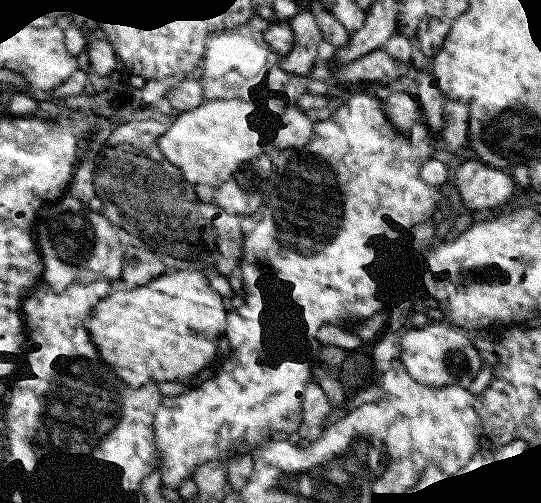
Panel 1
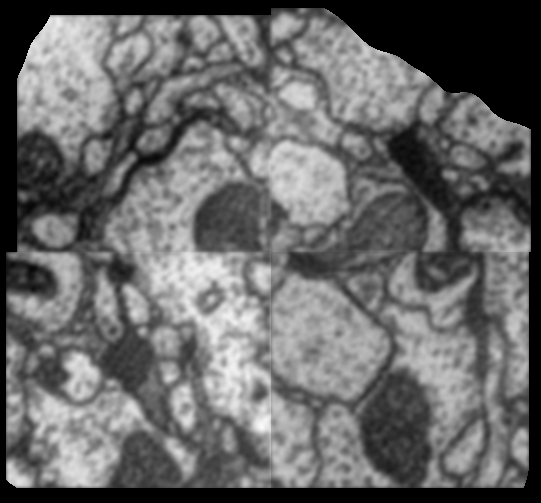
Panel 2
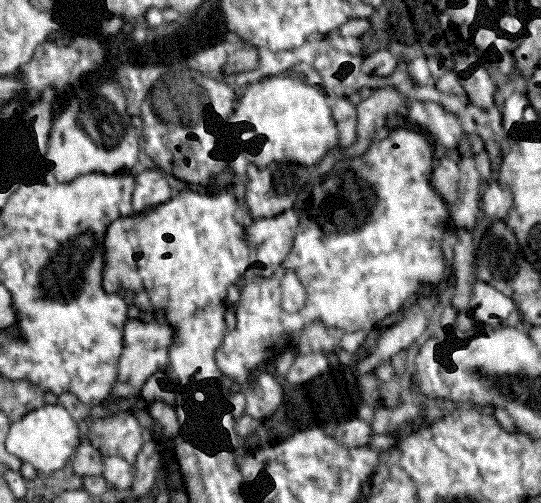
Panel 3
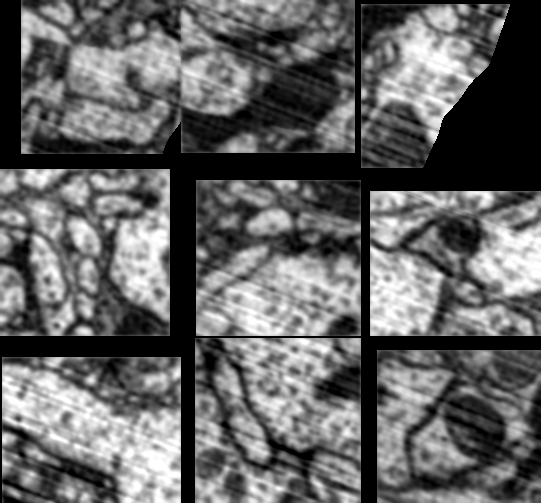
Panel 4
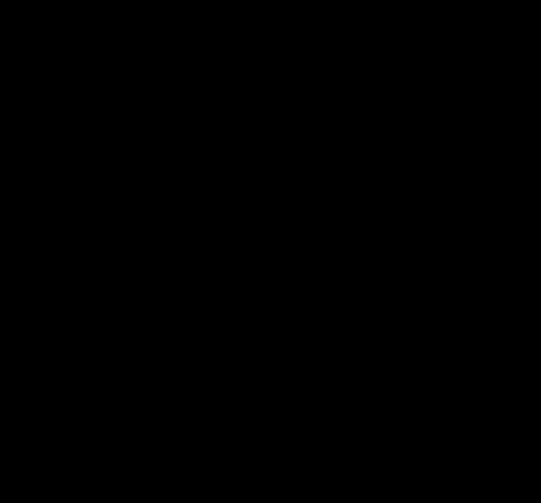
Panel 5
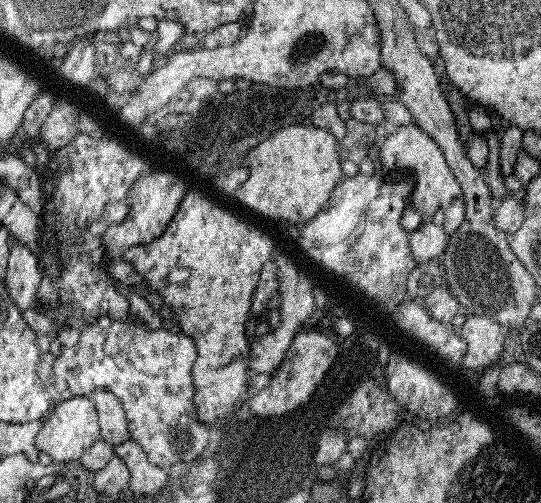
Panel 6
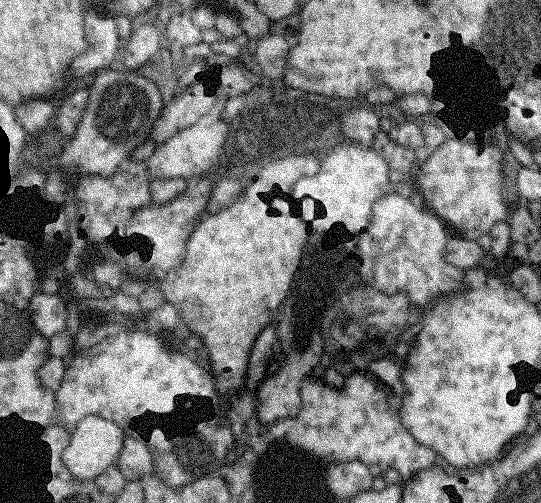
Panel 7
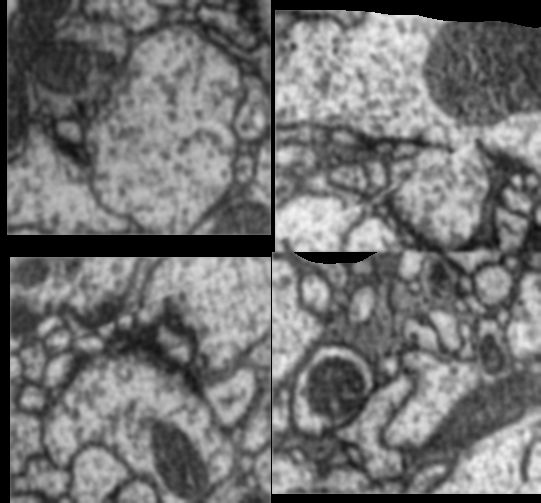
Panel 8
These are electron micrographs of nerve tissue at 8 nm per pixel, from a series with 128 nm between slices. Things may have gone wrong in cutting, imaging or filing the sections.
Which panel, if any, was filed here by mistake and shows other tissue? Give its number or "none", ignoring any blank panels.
none

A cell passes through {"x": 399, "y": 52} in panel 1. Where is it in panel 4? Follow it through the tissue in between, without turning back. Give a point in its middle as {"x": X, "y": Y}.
{"x": 87, "y": 272}

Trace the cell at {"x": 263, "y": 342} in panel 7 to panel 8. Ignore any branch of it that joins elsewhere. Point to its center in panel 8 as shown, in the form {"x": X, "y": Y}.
{"x": 232, "y": 396}

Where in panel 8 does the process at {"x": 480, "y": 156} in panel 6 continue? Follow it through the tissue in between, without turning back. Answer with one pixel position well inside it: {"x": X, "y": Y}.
{"x": 518, "y": 201}

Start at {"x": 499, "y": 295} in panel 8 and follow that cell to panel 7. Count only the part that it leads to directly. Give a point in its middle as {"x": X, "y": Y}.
{"x": 278, "y": 6}

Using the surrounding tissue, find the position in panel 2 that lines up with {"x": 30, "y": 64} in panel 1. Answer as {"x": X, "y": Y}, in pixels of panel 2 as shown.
{"x": 506, "y": 135}

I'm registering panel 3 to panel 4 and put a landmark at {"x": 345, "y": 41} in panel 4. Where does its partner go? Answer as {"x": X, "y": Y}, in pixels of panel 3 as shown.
{"x": 397, "y": 377}

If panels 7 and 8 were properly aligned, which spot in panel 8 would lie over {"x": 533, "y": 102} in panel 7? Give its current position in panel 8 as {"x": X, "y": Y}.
{"x": 479, "y": 127}

